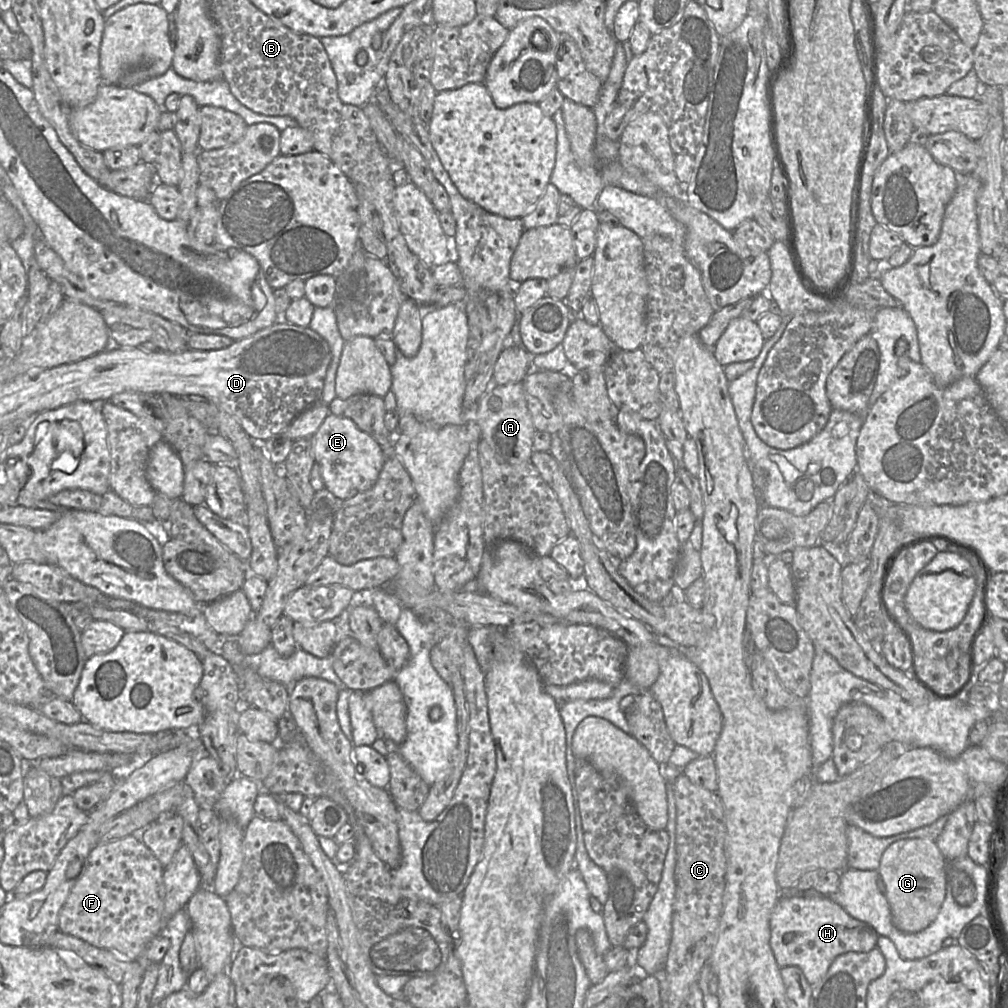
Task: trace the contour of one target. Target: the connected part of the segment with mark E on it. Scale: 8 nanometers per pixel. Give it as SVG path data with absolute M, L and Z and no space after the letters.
M329 414L325 418L313 436L313 452L316 463L321 468L325 488L342 501L351 499L357 494L371 489L380 475L385 460L385 451L372 436L360 430L350 418L333 414Z

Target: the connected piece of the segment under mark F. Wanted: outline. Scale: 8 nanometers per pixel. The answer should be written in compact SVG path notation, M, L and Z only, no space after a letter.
M138 835L99 843L59 912L59 931L110 950L126 961L137 959L150 941L164 932L163 873L164 867Z

